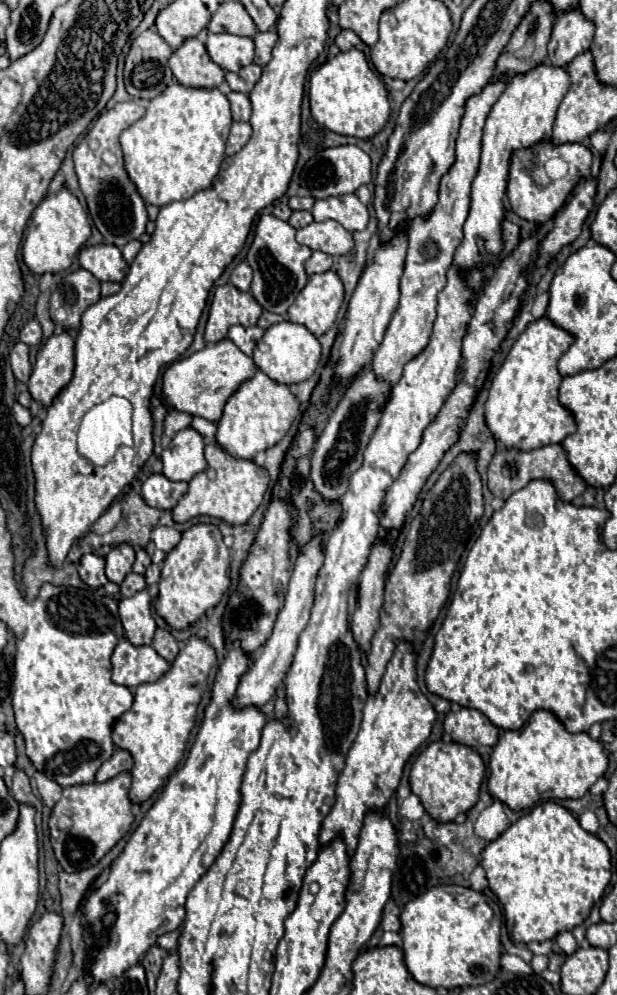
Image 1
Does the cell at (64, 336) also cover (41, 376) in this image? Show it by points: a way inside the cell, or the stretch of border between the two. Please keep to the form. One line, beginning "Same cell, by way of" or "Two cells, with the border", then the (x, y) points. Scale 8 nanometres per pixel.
Same cell, by way of (61, 354)

